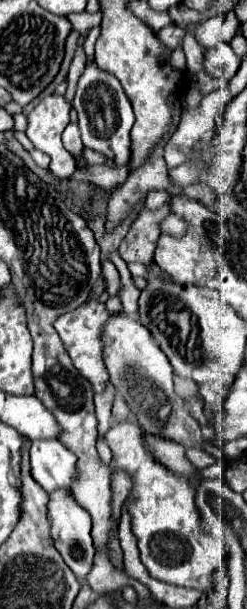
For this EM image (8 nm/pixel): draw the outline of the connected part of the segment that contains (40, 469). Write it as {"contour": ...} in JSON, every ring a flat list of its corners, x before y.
{"contour":[[35,439,31,445,31,475,47,491,69,487,77,457,59,439]]}

